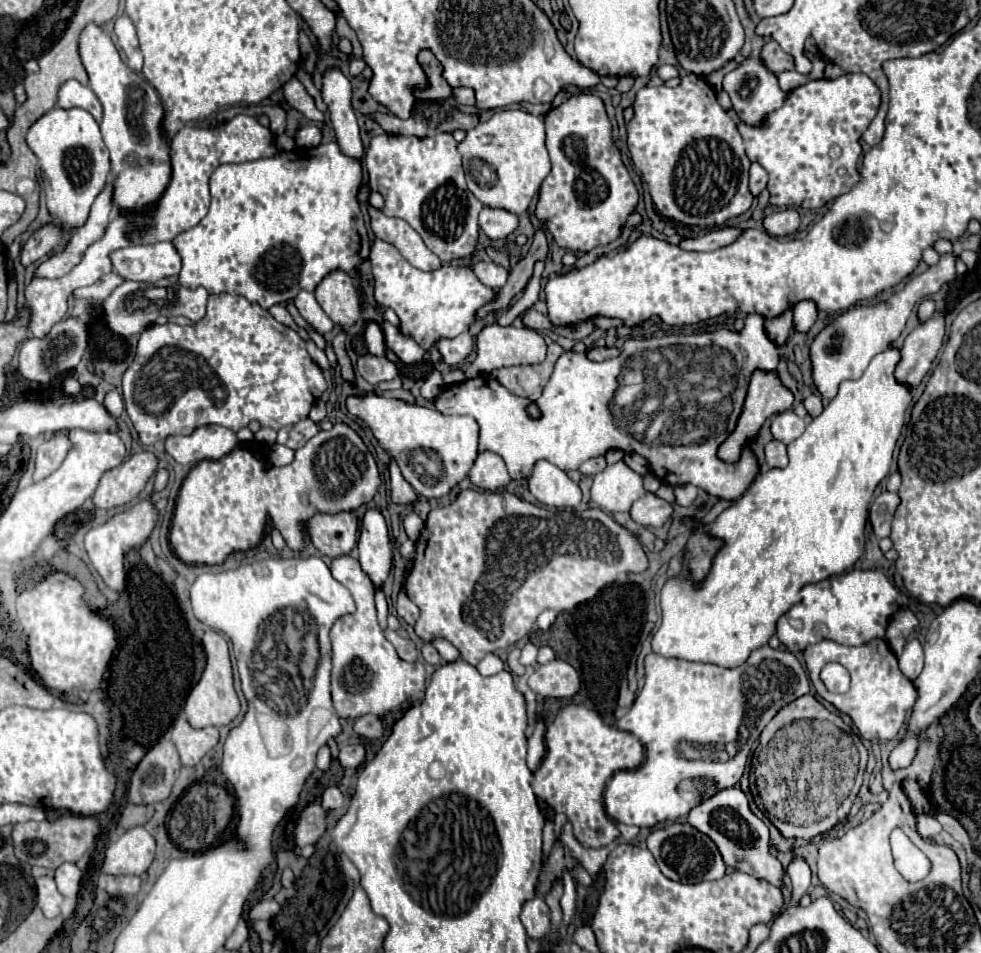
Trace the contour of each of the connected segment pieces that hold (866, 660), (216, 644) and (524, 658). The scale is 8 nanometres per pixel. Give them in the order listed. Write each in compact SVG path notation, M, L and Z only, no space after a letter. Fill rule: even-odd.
M825 639L817 645L807 647L803 651L803 659L805 659L809 679L817 691L817 695L821 695L825 701L833 703L841 713L847 713L853 719L853 723L859 729L863 739L885 743L885 741L891 741L897 737L899 729L905 723L907 711L913 707L913 703L917 699L917 691L915 691L913 683L909 679L905 679L905 675L901 675L901 671L897 667L897 657L889 649L885 639L873 639L859 647L847 647L847 645L839 645L835 641ZM831 661L841 663L851 673L851 689L845 695L829 693L819 679L819 669Z
M207 629L203 635L203 647L207 653L207 667L199 679L199 683L193 687L193 691L189 693L187 701L185 701L185 715L189 725L201 729L201 727L223 727L229 725L241 709L235 685L233 685L233 667L231 667L231 659L229 659L229 645L227 639L217 633Z
M527 643L521 649L521 663L523 665L537 665L537 647L533 643Z

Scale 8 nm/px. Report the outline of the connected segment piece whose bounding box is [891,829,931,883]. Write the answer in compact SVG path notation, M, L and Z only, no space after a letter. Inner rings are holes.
M895 829L891 833L891 849L893 849L893 859L897 871L911 883L925 879L929 875L929 859L909 841L909 837L901 831Z

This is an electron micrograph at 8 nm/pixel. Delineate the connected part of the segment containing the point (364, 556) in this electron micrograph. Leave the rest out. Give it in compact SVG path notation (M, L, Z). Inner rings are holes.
M369 509L363 515L359 533L359 563L375 589L383 589L383 583L391 571L391 545L385 519L379 511Z

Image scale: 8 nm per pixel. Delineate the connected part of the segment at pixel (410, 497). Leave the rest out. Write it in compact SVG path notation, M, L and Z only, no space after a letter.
M391 459L389 463L391 469L391 499L395 503L413 503L417 499L415 489L405 481L405 477L401 475L401 469L397 467L395 459Z

